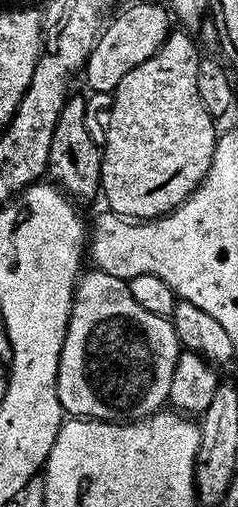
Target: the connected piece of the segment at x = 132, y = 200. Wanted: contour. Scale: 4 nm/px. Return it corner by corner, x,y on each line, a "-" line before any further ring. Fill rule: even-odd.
177,31
169,32
168,37
162,43
162,47
157,53
150,55
150,59
146,59
146,63
134,67
134,71
127,73
126,79
122,79
122,83
118,83
115,93
111,94
110,97
110,101
112,101
112,110
108,113
108,130
104,133
104,141
102,137
100,192
103,200
108,200
107,208
111,210
111,212
117,213
120,217
135,219
137,221
151,221
154,217
165,217
167,213
173,213
174,210
177,209
177,207
181,205
201,183
203,183
204,176
208,174
208,168
212,162
216,138
218,136
218,128
216,129
217,122
208,114
206,107
202,107
202,99
198,99
198,63
202,59
202,53
191,32
176,32

